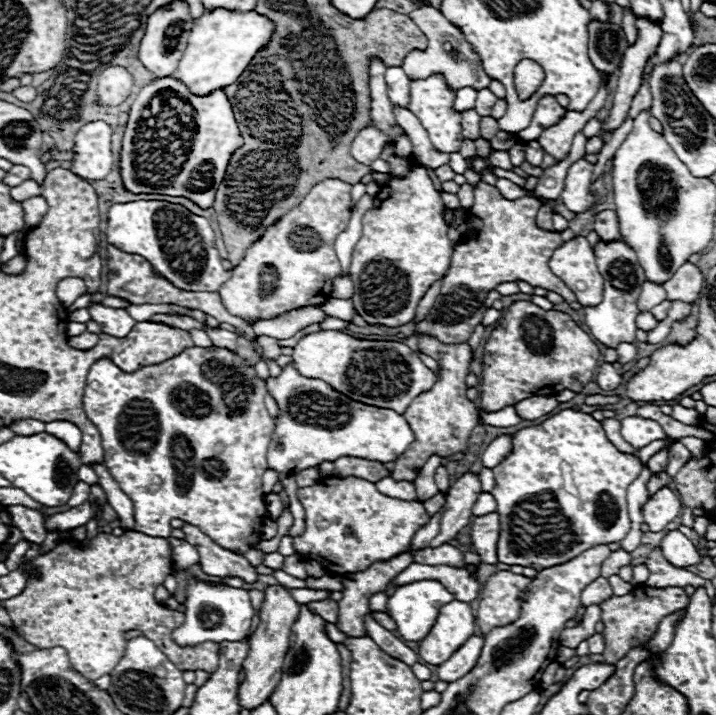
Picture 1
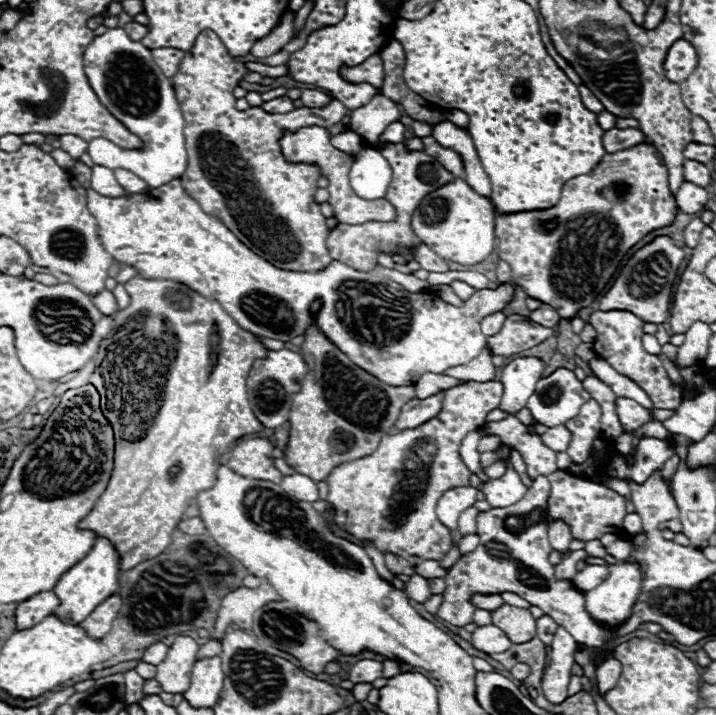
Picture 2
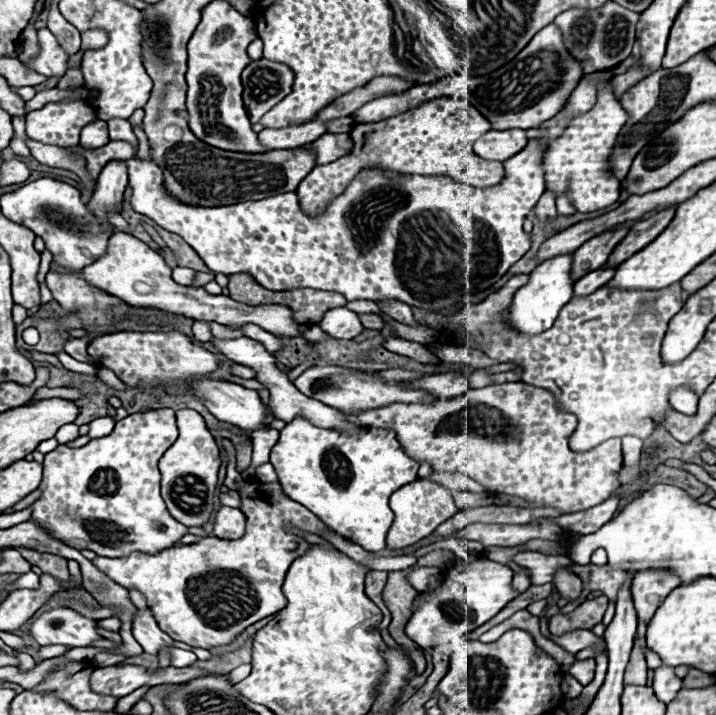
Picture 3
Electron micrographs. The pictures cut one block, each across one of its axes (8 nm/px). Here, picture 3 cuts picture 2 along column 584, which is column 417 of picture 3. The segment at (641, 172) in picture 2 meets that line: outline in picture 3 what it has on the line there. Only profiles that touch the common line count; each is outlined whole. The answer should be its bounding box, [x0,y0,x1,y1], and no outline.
[126,142,544,310]

